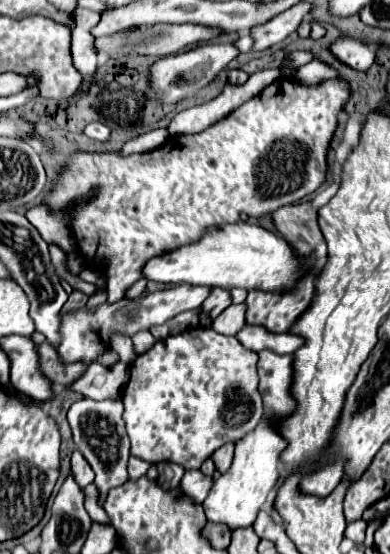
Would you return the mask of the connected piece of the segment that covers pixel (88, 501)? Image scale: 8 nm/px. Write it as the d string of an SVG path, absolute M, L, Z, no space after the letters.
M95 483L87 485L87 487L83 489L83 493L85 493L85 511L89 513L89 517L91 517L93 521L107 523L109 519L107 519L105 511L103 511L101 505L99 505L99 489L95 487Z

